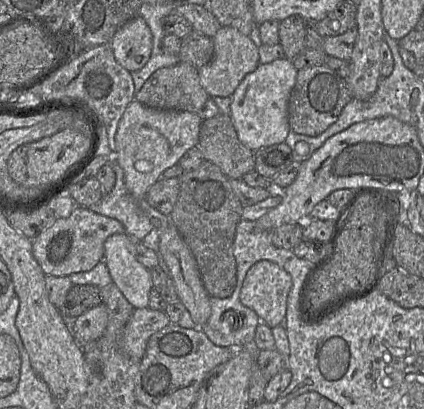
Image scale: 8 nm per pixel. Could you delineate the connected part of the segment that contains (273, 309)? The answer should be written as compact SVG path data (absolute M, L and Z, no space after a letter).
M259 261L247 272L240 292L241 303L253 310L270 328L284 322L291 276L271 261Z

